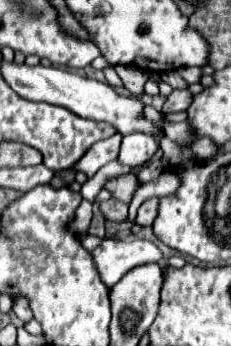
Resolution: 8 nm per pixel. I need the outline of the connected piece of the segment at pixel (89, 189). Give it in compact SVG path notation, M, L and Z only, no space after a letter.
M117 159L107 163L95 176L91 176L91 178L81 186L81 196L83 196L85 200L95 202L97 194L103 190L103 184L107 182L107 178L113 176L112 170L107 165L119 165L119 175L123 174L123 172L124 174L131 172L129 167L121 165Z

